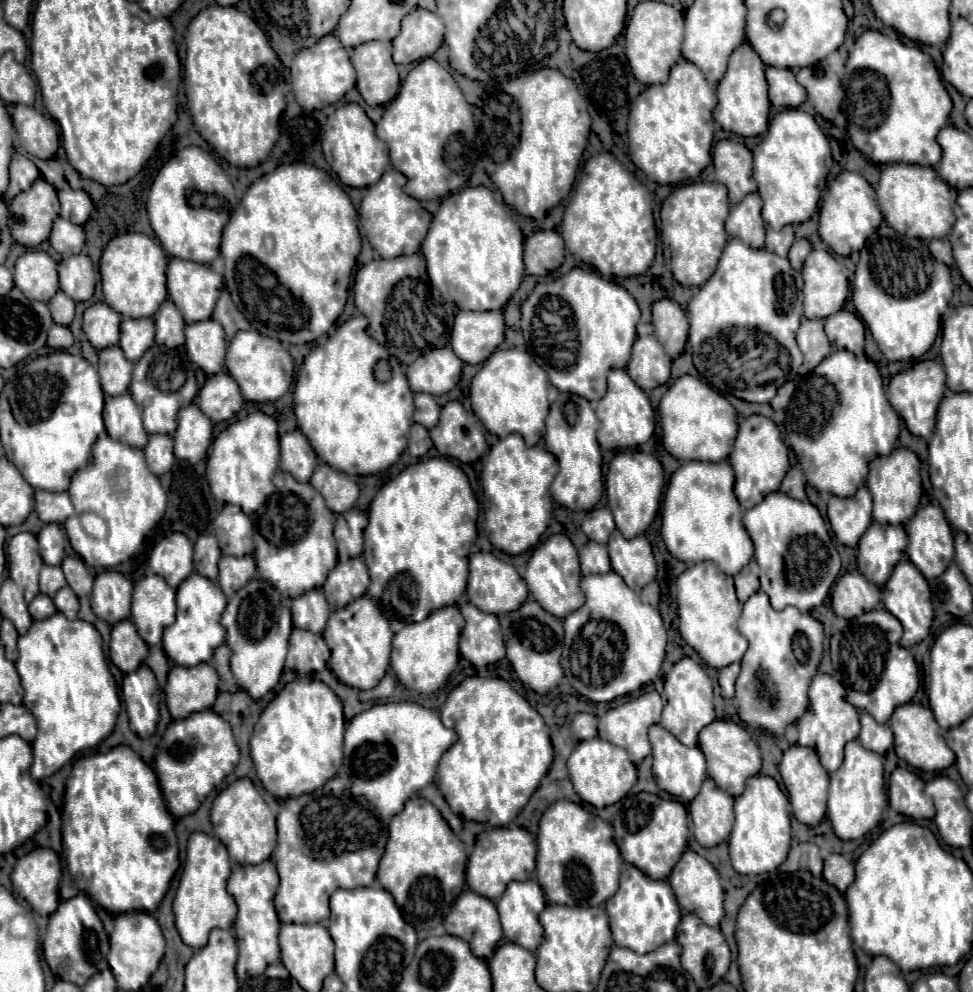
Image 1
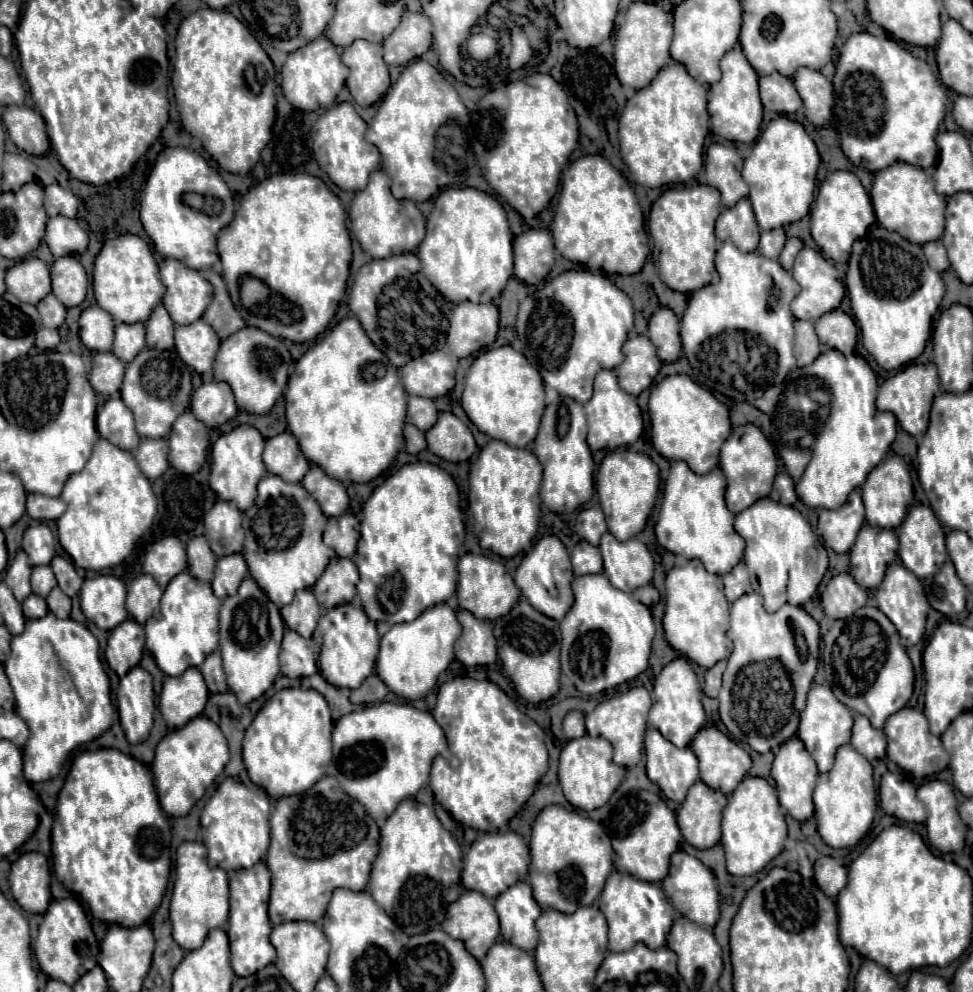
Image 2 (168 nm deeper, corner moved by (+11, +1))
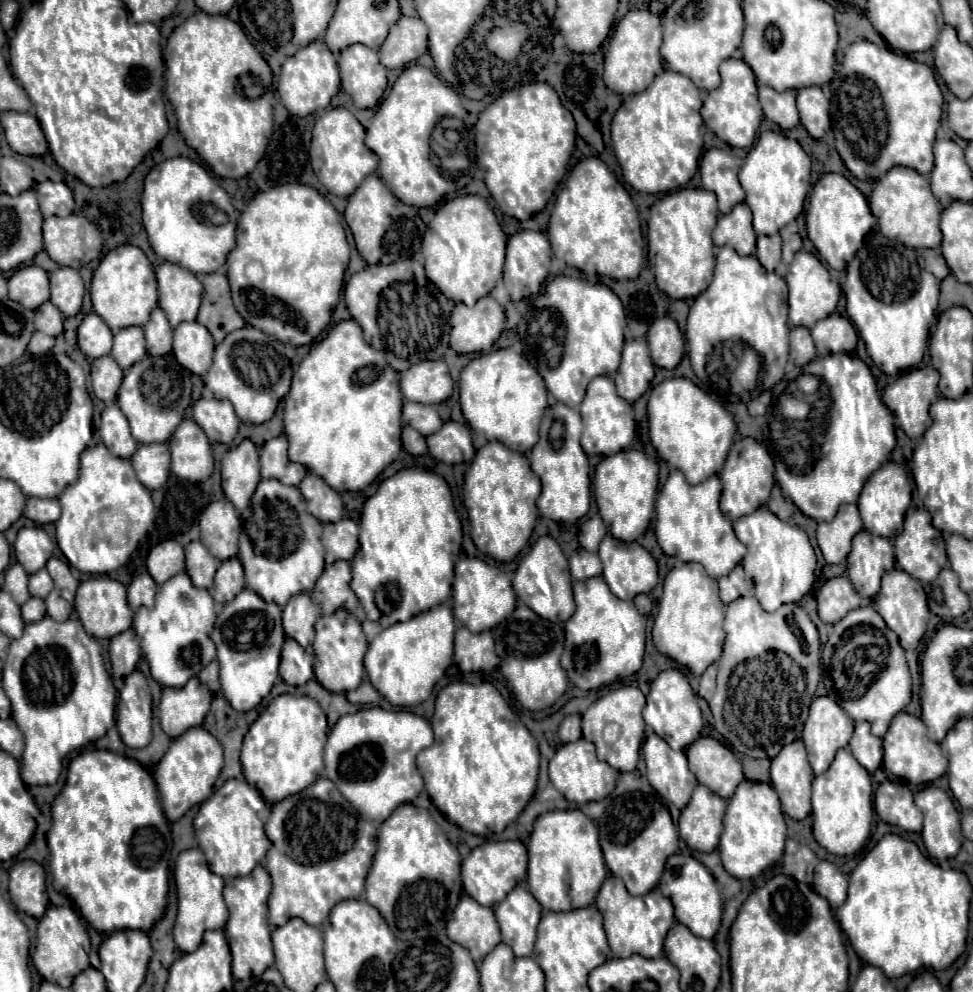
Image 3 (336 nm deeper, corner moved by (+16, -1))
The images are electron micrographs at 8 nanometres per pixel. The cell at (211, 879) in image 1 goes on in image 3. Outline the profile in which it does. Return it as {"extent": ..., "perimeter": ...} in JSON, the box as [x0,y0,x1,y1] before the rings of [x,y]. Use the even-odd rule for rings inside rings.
{"extent":[174,849,228,953],"perimeter":[[[188,849],[178,855],[174,867],[174,879],[176,879],[176,893],[178,893],[178,917],[174,925],[174,941],[184,953],[190,953],[198,949],[204,931],[222,929],[228,921],[228,909],[222,897],[224,879],[216,877],[208,869],[206,857],[200,849]]]}

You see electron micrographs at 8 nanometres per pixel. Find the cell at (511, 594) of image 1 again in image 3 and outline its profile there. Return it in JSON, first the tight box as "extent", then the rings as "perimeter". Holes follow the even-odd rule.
{"extent":[452,557,516,633],"perimeter":[[[462,557],[456,563],[456,577],[452,585],[453,613],[456,619],[472,629],[472,633],[480,633],[484,629],[496,627],[504,617],[512,615],[516,609],[516,593],[512,589],[510,579],[504,575],[502,569],[488,565],[478,557]]]}

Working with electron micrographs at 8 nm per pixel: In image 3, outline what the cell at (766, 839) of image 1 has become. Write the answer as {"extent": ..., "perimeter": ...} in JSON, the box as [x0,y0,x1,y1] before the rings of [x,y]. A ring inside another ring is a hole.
{"extent":[718,779,786,879],"perimeter":[[[744,779],[738,785],[734,797],[728,799],[724,833],[718,845],[724,869],[736,879],[758,877],[766,867],[774,865],[782,857],[784,843],[786,843],[786,823],[776,791],[768,783]]]}

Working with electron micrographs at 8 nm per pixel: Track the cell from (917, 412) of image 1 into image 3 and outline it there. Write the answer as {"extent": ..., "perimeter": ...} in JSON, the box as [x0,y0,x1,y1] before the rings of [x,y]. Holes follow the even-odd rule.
{"extent":[882,367,938,439],"perimeter":[[[932,367],[912,369],[896,383],[888,385],[882,399],[894,411],[898,425],[910,439],[922,437],[932,417],[928,413],[932,401],[938,399],[938,373]]]}

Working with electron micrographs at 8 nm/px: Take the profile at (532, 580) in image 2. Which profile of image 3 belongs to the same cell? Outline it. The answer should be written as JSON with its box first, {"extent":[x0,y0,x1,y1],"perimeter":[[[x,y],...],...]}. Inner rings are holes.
{"extent":[512,535,574,623],"perimeter":[[[544,535],[532,545],[530,553],[520,561],[512,585],[516,595],[540,617],[548,617],[548,621],[556,623],[568,621],[568,617],[572,617],[574,605],[572,605],[572,577],[568,573],[568,559],[552,537]]]}

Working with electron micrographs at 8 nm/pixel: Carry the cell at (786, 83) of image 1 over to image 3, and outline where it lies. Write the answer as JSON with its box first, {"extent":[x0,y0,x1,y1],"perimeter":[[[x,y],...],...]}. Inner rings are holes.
{"extent":[758,85,798,129],"perimeter":[[[760,85],[758,97],[768,121],[780,125],[782,129],[794,129],[798,125],[796,91],[788,89],[784,93],[778,93],[774,89],[768,89],[766,85]]]}

